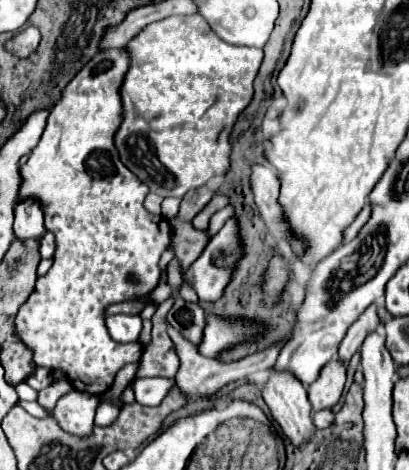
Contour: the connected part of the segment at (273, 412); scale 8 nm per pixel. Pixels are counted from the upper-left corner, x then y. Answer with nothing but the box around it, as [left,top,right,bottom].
[262,369,314,445]

